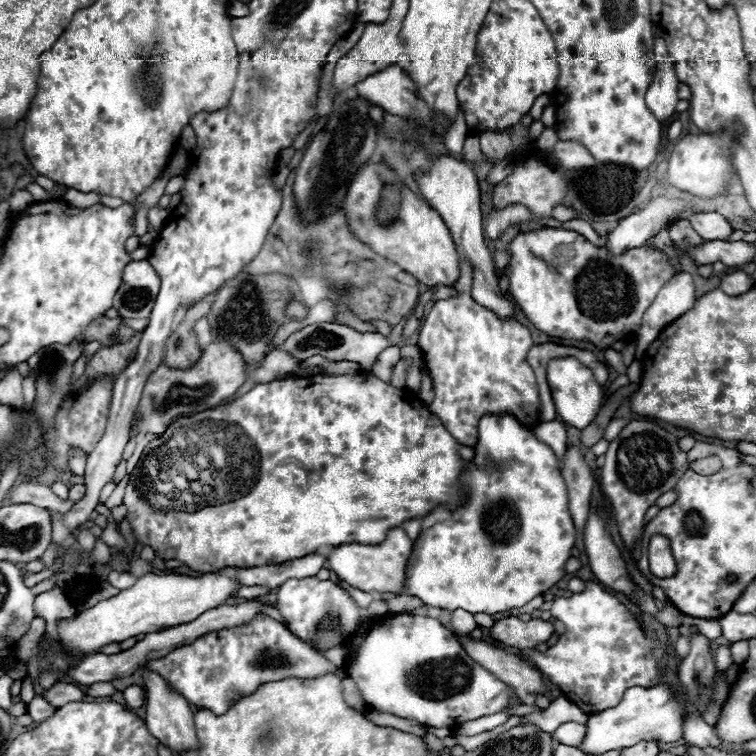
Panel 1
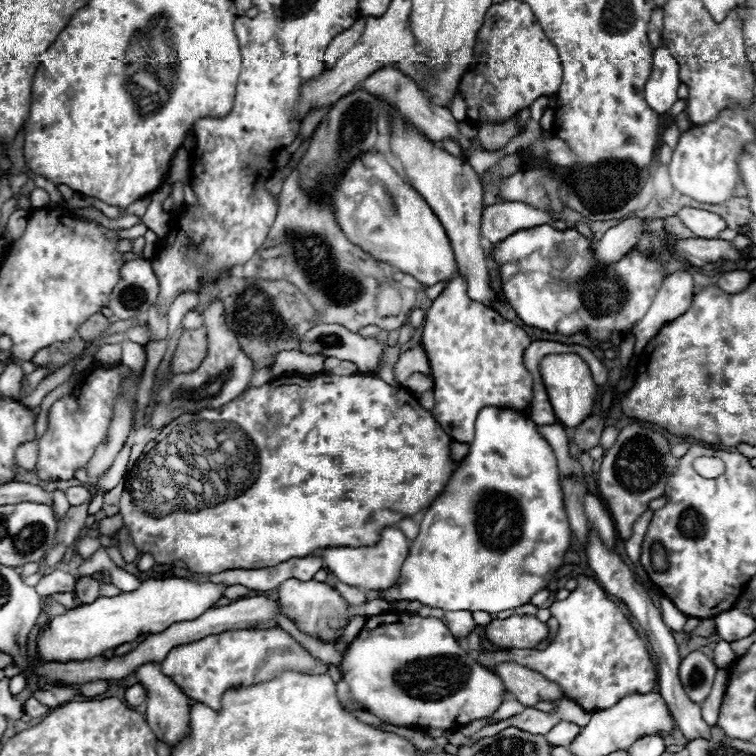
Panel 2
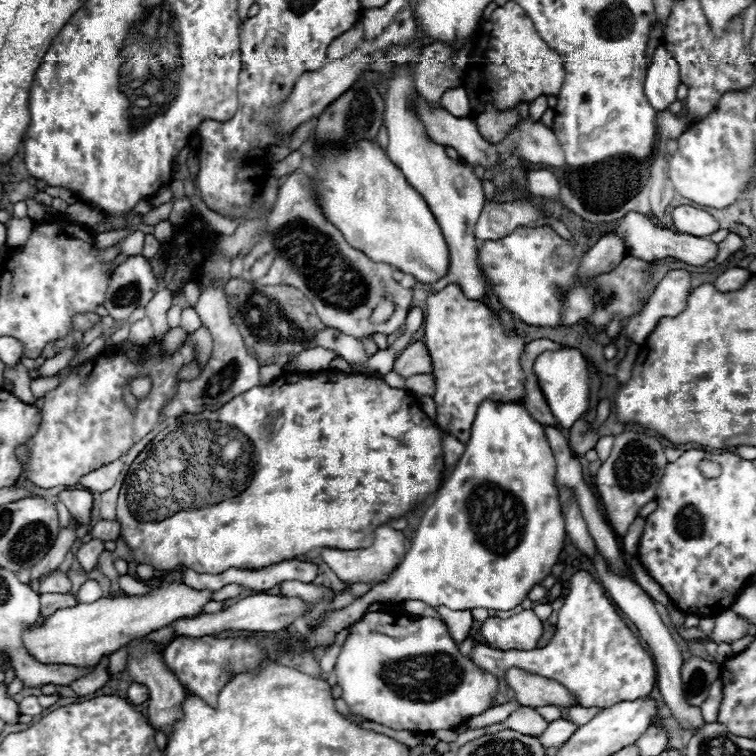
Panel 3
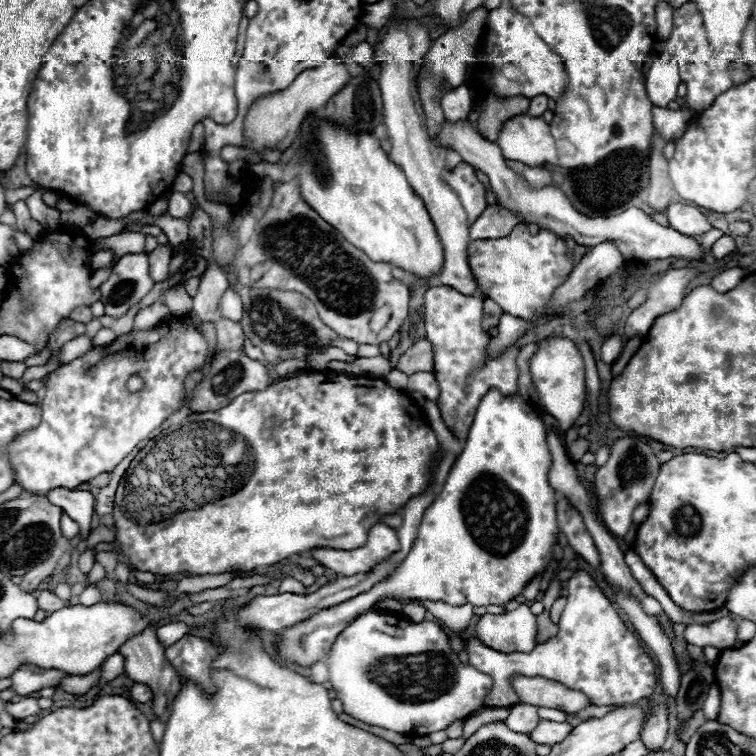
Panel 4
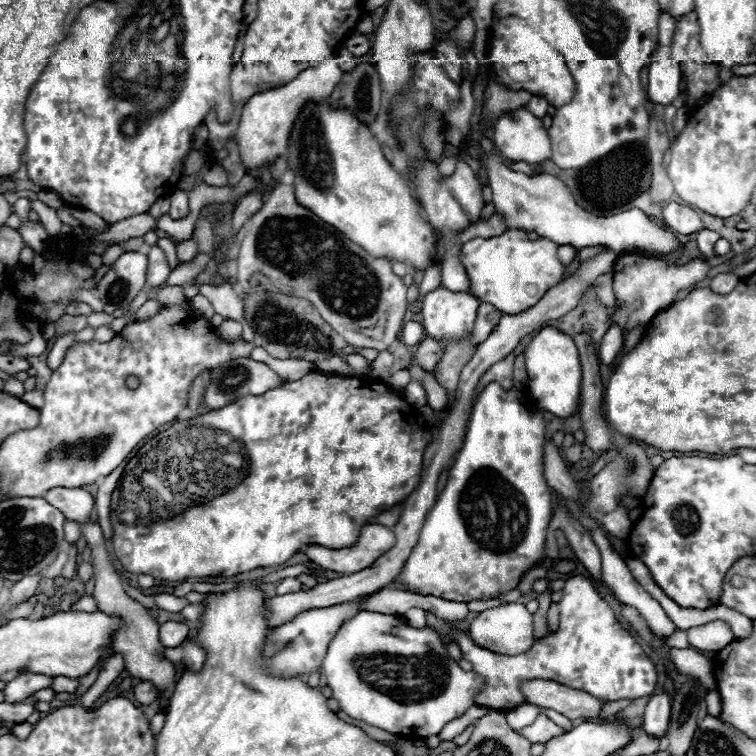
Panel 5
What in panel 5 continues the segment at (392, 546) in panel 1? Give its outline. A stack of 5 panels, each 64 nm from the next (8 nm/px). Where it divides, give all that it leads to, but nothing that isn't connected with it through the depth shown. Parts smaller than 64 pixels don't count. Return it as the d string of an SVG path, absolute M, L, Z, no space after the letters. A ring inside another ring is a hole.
M364 524L358 536L358 542L350 548L324 548L318 544L310 544L302 548L302 552L308 556L310 562L318 564L324 570L334 570L334 572L360 572L360 568L368 568L376 556L382 556L392 548L394 544L394 532L388 530L386 526L380 524Z

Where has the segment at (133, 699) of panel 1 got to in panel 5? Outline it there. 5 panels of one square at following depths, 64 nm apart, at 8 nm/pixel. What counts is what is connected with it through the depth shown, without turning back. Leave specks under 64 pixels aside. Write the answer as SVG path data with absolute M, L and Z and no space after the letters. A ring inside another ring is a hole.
M150 680L140 682L140 684L134 686L134 698L136 698L140 704L148 706L148 704L152 704L152 702L158 698L158 690L156 690L156 686L154 686Z

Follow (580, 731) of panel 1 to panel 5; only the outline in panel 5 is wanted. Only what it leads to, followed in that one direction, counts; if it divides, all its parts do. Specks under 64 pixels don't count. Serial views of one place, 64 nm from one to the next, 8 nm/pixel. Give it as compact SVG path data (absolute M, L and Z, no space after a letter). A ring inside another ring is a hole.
M538 714L536 720L530 726L518 730L518 734L524 736L526 740L530 740L532 744L546 744L550 738L564 734L564 730L560 726L556 726L552 720L548 720L544 714Z

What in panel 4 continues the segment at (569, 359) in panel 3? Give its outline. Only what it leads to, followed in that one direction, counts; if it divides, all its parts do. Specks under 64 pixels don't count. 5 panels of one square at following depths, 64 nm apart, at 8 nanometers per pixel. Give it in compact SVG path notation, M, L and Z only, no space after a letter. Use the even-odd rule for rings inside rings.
M548 336L540 340L538 350L530 358L530 374L540 406L560 422L562 430L568 430L584 410L584 400L586 400L584 362L576 344L570 338L560 338L560 336Z

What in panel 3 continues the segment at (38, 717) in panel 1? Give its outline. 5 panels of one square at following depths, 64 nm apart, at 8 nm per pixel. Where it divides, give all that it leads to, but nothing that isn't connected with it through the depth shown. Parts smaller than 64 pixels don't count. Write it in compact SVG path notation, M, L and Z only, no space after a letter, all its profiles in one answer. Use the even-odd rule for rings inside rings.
M26 696L24 700L18 702L18 714L20 716L36 716L42 712L42 706L38 704L38 698L36 696Z

